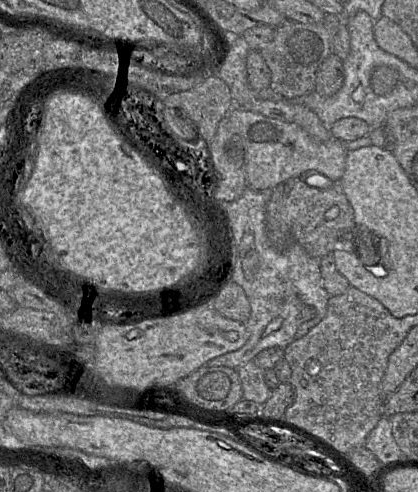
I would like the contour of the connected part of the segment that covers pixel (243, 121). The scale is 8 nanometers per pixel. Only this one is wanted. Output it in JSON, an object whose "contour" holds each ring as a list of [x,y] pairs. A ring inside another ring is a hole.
{"contour":[[[233,107],[226,118],[243,141],[247,187],[272,190],[280,183],[309,171],[319,172],[331,181],[340,183],[348,153],[346,142],[336,138],[319,142],[294,123],[266,117],[240,107]]]}

